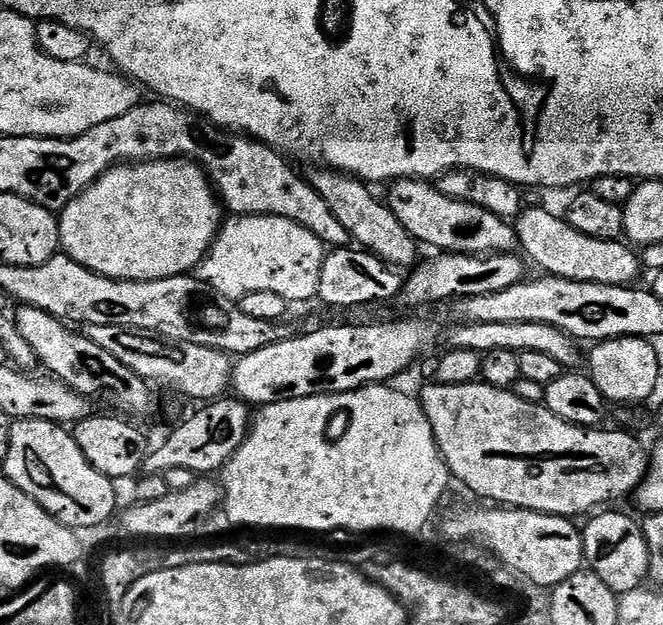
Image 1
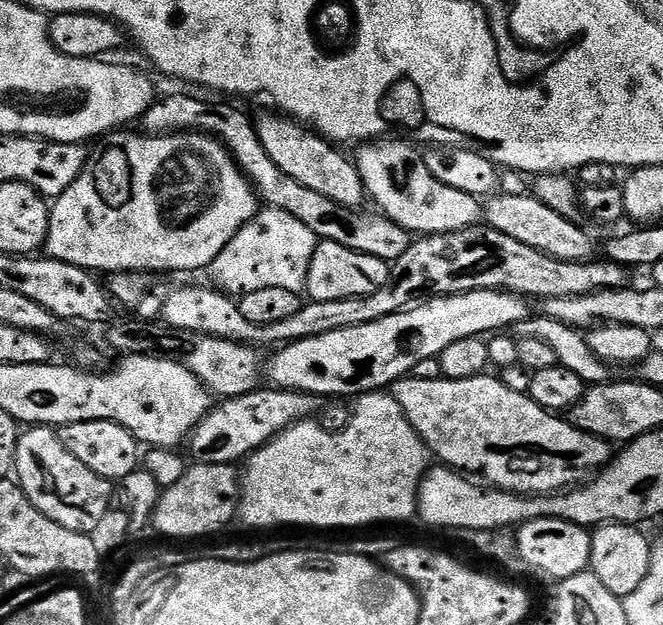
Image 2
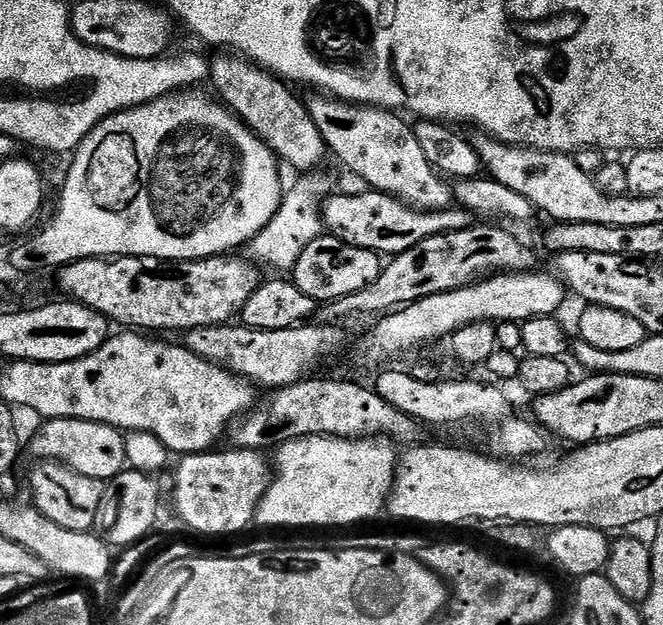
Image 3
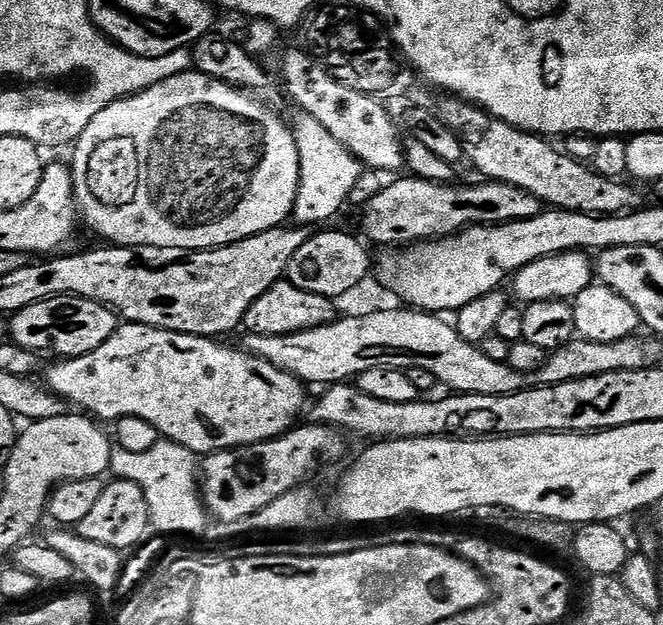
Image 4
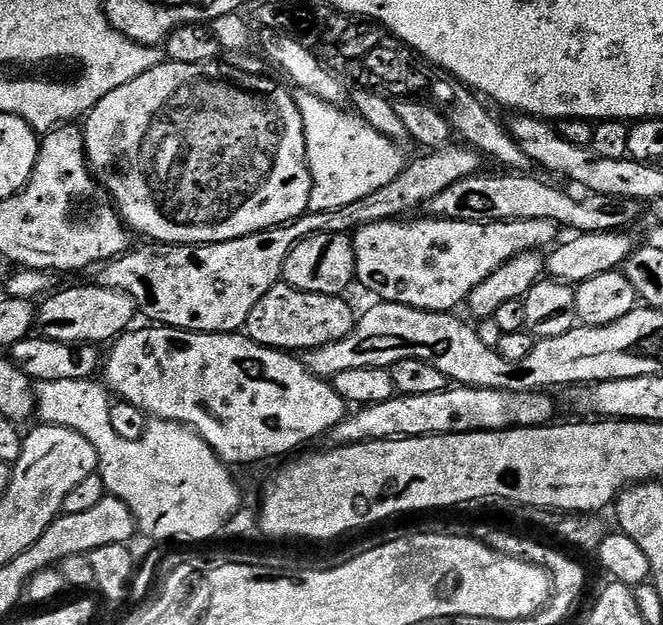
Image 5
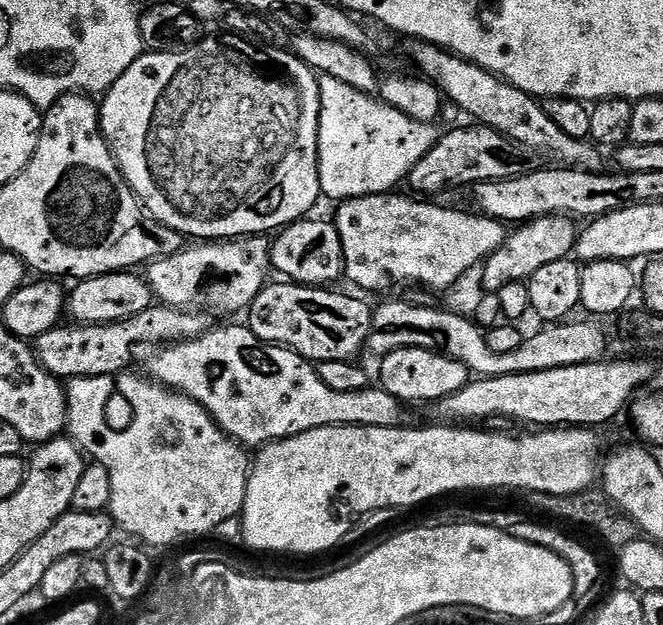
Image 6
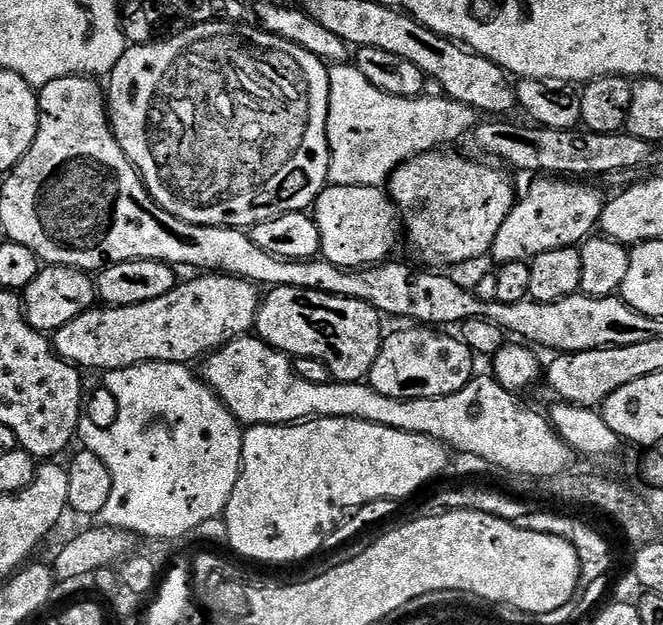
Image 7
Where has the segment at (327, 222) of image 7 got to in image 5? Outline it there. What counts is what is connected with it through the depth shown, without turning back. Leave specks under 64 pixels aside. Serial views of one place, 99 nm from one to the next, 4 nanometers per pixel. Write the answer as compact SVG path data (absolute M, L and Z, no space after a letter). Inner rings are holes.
M397 218L395 220L382 220L373 224L366 224L361 228L357 228L352 236L352 245L354 246L354 258L356 259L355 279L358 284L364 288L369 288L381 301L390 304L401 304L402 306L410 306L417 308L423 312L446 312L451 313L456 307L463 305L467 301L468 296L474 290L474 286L478 286L484 279L494 270L498 270L498 266L502 266L506 262L510 262L518 254L523 252L535 252L537 250L548 250L557 243L558 226L554 222L550 222L546 218L530 218L529 220L490 220L481 222L479 220L442 220L439 218L427 218L428 220L412 220L416 218Z

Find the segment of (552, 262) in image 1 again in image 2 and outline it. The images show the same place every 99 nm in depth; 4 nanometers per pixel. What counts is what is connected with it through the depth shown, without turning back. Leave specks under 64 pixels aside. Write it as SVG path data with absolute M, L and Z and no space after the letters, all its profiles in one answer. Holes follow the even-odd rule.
M508 192L505 196L500 195L493 195L483 205L482 216L487 227L502 234L510 234L510 238L515 238L526 246L534 246L534 250L542 250L542 254L550 254L554 258L591 260L597 255L591 238L575 224L575 219L550 210L550 206L546 206L532 194L519 196L516 192Z

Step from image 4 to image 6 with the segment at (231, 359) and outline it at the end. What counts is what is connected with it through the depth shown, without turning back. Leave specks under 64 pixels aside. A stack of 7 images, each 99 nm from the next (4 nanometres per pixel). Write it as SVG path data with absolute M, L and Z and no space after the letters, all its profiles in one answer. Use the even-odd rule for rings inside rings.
M243 323L229 328L205 331L193 340L181 340L178 344L160 346L148 360L147 375L157 384L180 392L198 402L212 416L212 421L232 440L241 446L259 450L273 440L285 440L306 430L318 430L326 426L356 426L358 428L394 428L401 423L401 401L394 399L385 388L369 386L341 394L330 390L316 373L313 361L304 359L297 352L282 348L279 344L267 344L258 339Z

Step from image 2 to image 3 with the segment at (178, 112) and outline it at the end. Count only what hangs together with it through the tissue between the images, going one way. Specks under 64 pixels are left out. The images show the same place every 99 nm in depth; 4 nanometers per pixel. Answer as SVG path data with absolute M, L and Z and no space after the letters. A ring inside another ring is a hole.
M363 190L356 192L353 196L329 195L322 205L322 219L324 221L324 232L330 236L336 236L342 242L350 246L358 246L362 250L379 252L381 257L391 258L418 246L418 242L426 242L426 238L444 236L447 232L458 232L463 228L470 228L474 224L473 217L459 206L443 208L437 212L424 212L421 208L412 208L393 196L387 196L384 192L375 190Z

